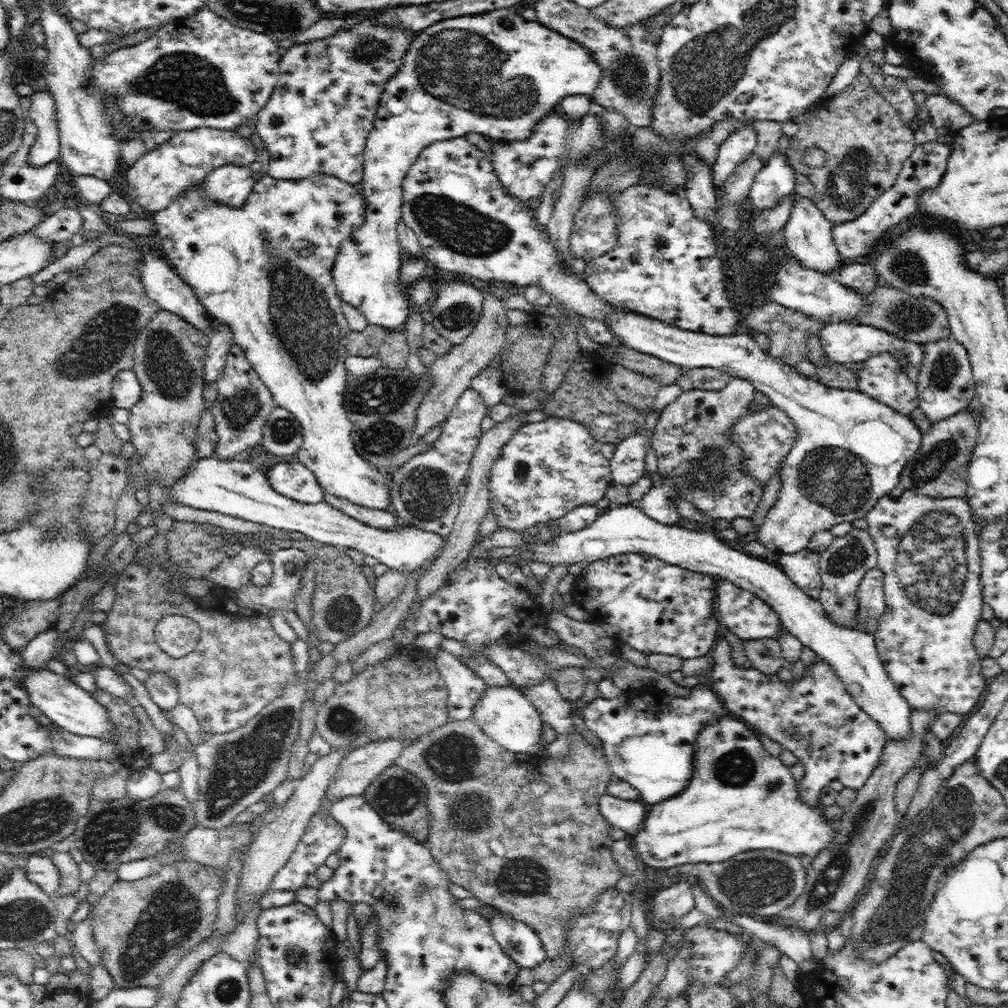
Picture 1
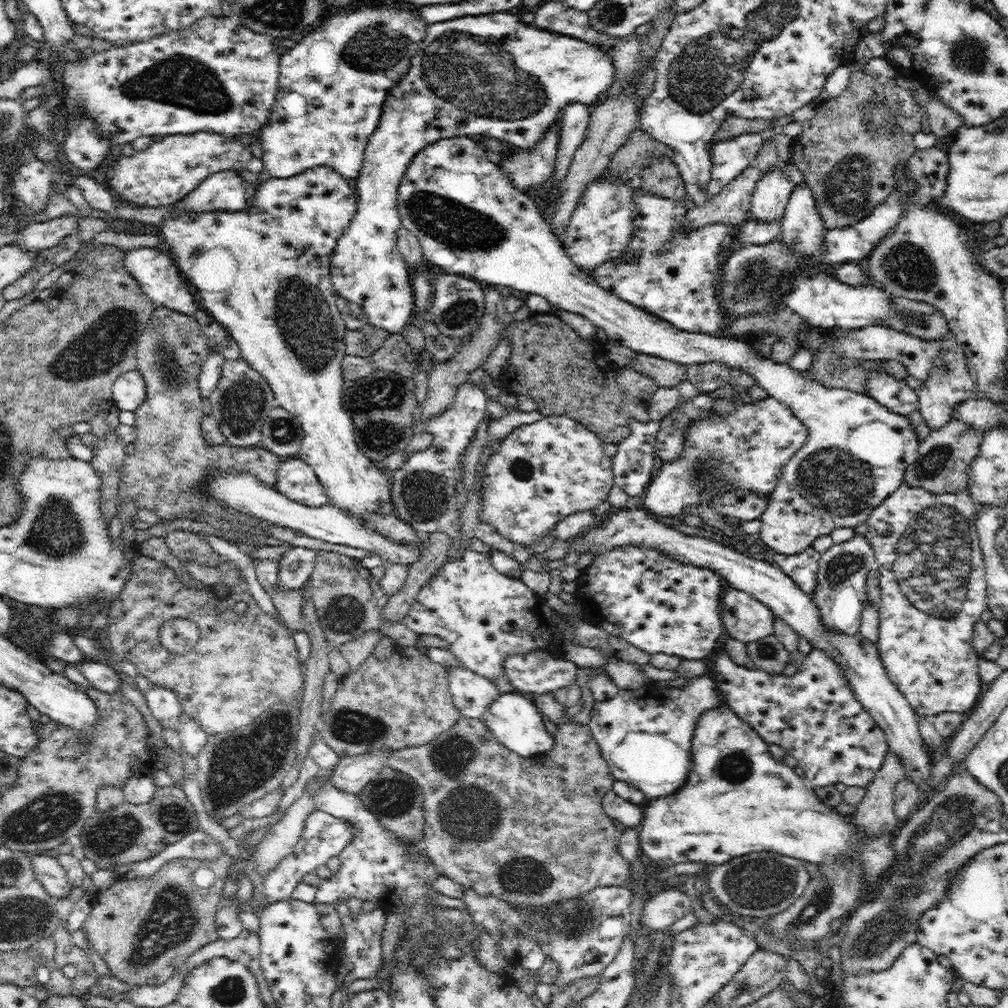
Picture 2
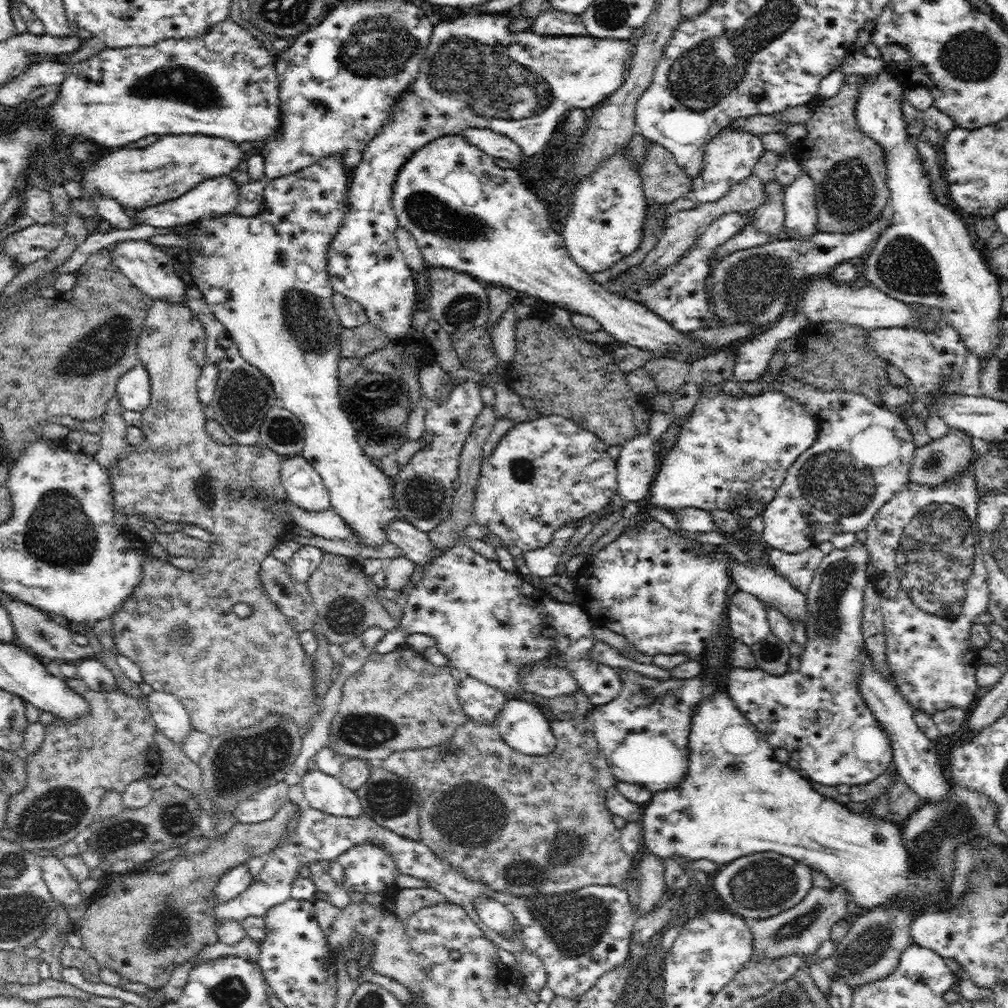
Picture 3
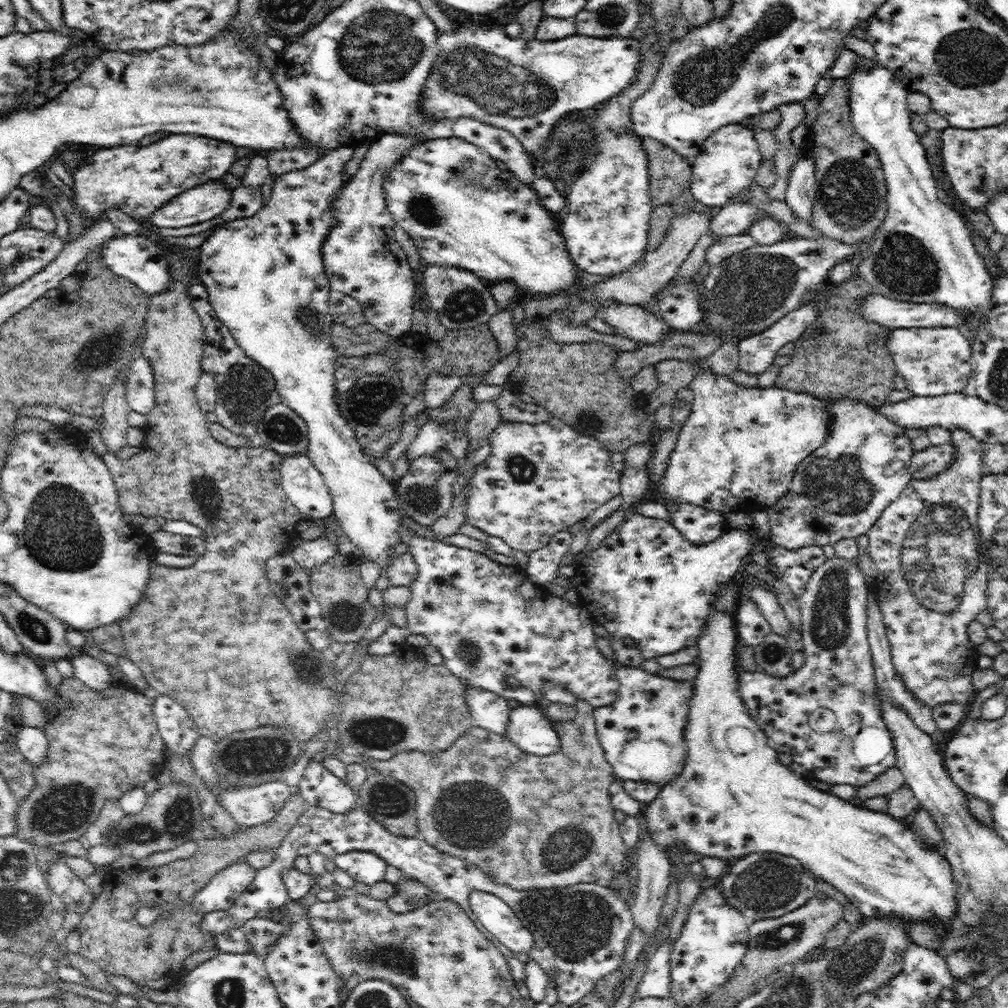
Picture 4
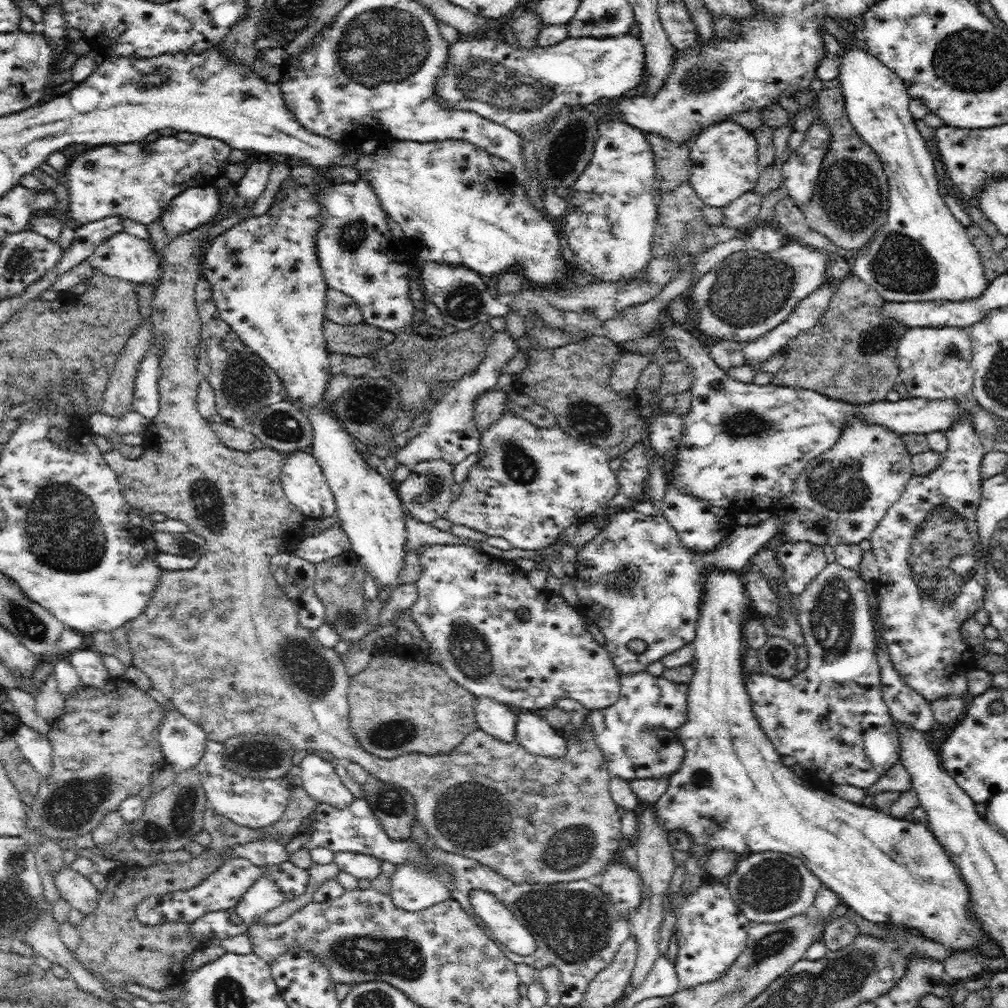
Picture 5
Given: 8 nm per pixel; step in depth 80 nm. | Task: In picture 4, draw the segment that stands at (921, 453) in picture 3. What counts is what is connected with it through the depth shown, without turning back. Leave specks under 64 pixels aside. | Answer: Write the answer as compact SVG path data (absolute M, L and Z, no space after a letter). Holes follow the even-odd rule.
M946 442L940 446L930 445L921 452L914 452L909 469L912 479L931 479L944 472L958 456L953 442Z

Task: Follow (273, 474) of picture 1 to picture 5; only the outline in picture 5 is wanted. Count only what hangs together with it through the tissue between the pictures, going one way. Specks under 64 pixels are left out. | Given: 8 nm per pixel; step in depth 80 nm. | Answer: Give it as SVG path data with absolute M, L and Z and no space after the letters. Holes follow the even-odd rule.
M297 451L286 456L281 469L280 484L285 495L306 518L320 519L335 516L334 495L326 483L319 463L309 451Z

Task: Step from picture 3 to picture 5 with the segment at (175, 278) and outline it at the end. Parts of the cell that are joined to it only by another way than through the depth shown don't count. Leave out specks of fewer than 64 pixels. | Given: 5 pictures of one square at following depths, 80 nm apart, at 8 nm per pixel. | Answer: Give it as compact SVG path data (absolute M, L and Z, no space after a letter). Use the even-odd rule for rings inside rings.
M122 230L108 237L106 242L99 244L87 259L90 261L91 268L108 276L116 276L140 285L152 285L155 290L162 274L160 258L160 256L157 256L154 245L150 240L132 236Z

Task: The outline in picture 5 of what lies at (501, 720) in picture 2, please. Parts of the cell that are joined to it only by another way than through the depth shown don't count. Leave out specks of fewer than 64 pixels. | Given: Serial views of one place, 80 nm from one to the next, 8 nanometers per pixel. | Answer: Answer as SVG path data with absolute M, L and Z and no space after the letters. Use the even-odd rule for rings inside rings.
M516 711L516 739L535 755L560 758L566 753L566 739L562 732L558 732L538 711Z

